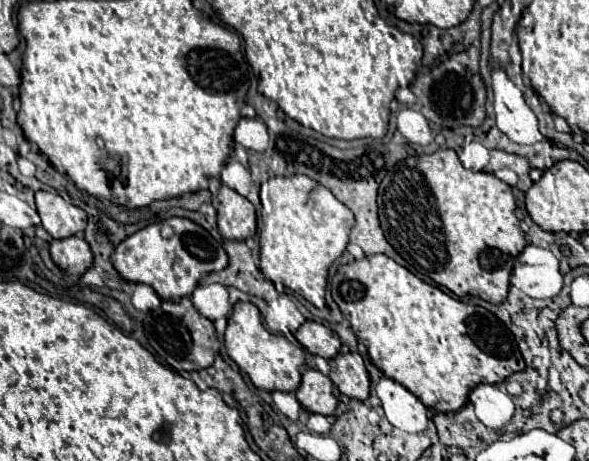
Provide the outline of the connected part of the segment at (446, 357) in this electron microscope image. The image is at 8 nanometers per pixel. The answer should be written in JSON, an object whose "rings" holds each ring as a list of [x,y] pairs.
{"rings":[[[370,255],[338,267],[330,283],[332,299],[350,321],[358,341],[366,345],[374,365],[388,377],[406,385],[426,407],[438,411],[458,411],[468,401],[468,393],[480,383],[502,383],[526,365],[516,347],[514,335],[490,311],[452,299],[434,285],[420,281],[408,269],[386,255]]]}

